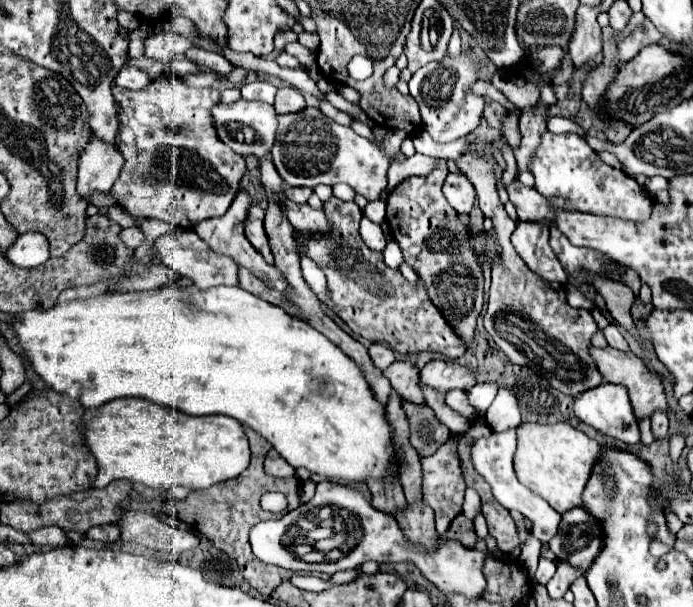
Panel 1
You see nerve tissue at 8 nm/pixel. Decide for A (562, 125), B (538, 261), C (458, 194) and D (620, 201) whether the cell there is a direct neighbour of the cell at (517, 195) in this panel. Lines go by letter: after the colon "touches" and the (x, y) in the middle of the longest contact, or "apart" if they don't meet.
A: apart
B: touches (535, 221)
C: apart
D: touches (546, 199)

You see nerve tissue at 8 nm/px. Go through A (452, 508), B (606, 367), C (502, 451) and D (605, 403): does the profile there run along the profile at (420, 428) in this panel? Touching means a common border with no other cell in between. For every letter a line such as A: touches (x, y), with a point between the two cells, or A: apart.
A: touches (436, 450)
B: apart
C: apart
D: apart

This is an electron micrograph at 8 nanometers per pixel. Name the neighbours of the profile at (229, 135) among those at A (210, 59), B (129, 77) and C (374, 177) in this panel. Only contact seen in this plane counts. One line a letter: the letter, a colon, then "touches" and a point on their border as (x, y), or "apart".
A: apart
B: apart
C: touches (275, 135)

